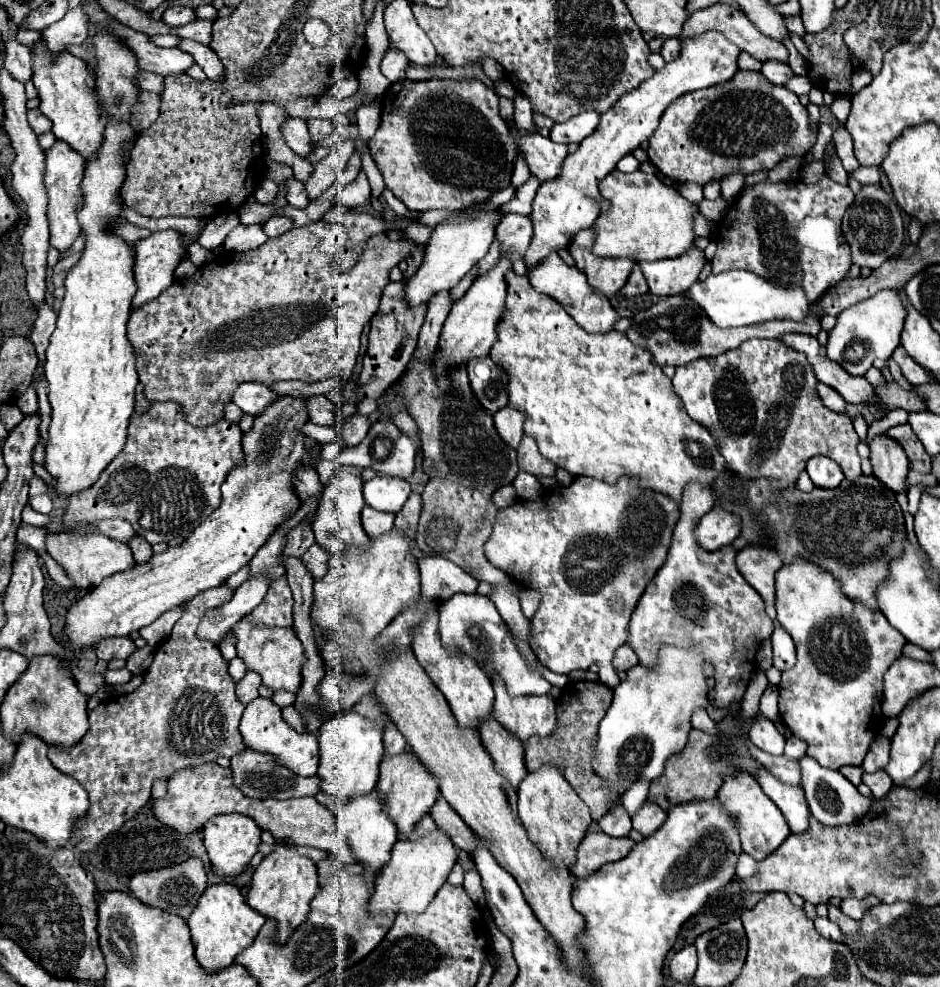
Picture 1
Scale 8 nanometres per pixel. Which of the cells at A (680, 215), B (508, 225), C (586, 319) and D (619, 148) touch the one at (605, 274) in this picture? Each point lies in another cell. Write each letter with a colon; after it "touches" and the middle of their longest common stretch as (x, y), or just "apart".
A: touches (607, 256)
B: apart
C: touches (589, 282)
D: touches (578, 232)

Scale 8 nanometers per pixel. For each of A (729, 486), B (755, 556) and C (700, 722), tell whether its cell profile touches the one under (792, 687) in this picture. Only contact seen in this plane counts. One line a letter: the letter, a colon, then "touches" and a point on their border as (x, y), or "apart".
A: touches (836, 581)
B: touches (775, 593)
C: apart

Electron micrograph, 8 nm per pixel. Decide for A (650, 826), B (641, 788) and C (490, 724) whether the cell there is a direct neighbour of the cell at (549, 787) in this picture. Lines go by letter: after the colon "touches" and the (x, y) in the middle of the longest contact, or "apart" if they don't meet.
A: apart
B: apart
C: touches (521, 779)

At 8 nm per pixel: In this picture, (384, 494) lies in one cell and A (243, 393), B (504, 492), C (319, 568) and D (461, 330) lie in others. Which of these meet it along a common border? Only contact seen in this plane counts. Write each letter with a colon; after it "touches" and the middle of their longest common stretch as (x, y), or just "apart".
A: apart
B: apart
C: apart
D: apart

